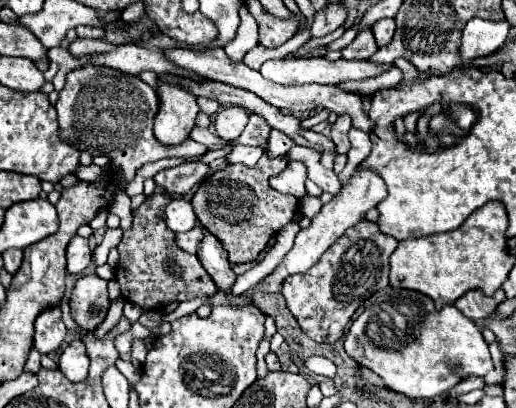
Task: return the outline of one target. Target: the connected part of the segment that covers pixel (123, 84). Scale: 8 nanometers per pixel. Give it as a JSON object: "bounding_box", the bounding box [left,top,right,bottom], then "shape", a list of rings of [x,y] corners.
{"bounding_box":[54,66,208,230],"shape":[[[86,66],[70,72],[66,76],[66,86],[60,92],[60,98],[54,108],[58,112],[60,138],[66,144],[78,148],[80,152],[90,152],[92,156],[108,156],[114,162],[118,190],[114,192],[108,210],[120,216],[122,230],[128,230],[132,226],[132,208],[130,196],[126,194],[126,184],[136,176],[136,170],[140,166],[162,158],[188,158],[208,152],[206,146],[190,138],[184,144],[172,148],[158,144],[152,134],[154,118],[160,108],[158,94],[138,76],[124,74],[112,68]]]}

